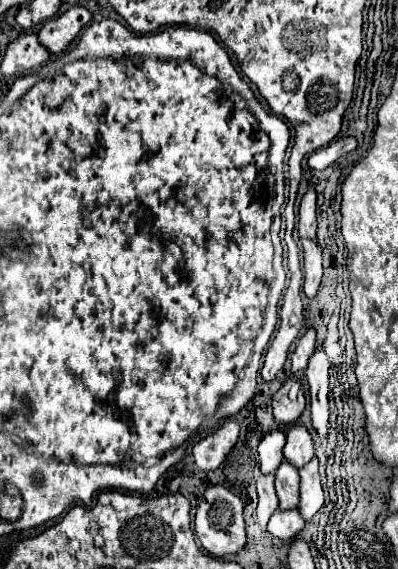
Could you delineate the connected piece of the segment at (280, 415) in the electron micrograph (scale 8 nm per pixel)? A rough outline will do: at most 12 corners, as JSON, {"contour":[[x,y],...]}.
{"contour":[[293,376],[273,396],[273,418],[281,426],[299,420],[303,386]]}

